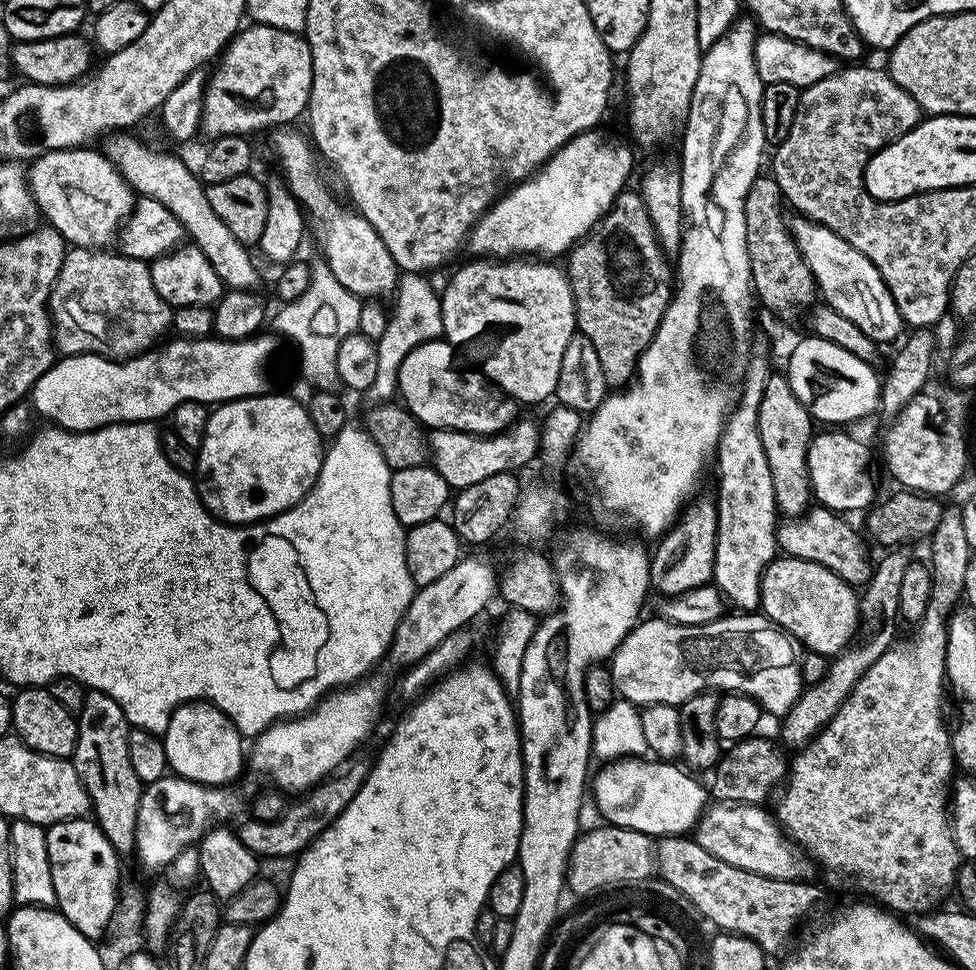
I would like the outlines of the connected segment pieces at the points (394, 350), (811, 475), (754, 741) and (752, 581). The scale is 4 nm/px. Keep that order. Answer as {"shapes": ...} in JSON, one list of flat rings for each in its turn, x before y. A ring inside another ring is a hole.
{"shapes":[[[400,272,396,281,394,301,396,305,391,306,388,317,386,332,382,338,376,341,378,350,378,374,374,382,368,387,367,395,373,396,373,401,388,402,397,395,400,383,400,367,410,354,420,344,427,340,438,340,444,335,442,326,442,306,440,305,441,293,432,289,427,275,419,272]],[[828,430,832,432,817,431,812,437,808,447,808,480,812,484,813,497,823,507,829,508,837,514,860,512,871,509,876,496,876,484,872,481,872,456,868,453,869,445,862,441,855,441,844,430]],[[761,734,747,736,745,740,737,740,732,748,723,753,711,773,710,796,713,801,726,804,759,804,765,803,764,799,775,793,786,780,786,756,775,743,771,744]],[[759,358,748,365,748,379,740,394,738,403,733,407,724,433,720,436,720,446,714,453,714,465,720,475,720,489,714,495,716,506,716,549,714,550,714,570,712,580,719,588,725,601,733,609,752,614,760,607,760,579,769,564,778,556,776,533,778,531,778,509,774,498,774,482,770,478,770,466,766,462,766,450,762,450,762,438,758,434,758,410,762,402,764,387,768,385,770,369]]]}

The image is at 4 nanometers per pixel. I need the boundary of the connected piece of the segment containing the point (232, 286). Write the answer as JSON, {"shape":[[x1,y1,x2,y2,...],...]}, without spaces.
{"shape":[[112,134,108,141,102,145,102,151,108,157,108,161,126,178,126,182,132,187,133,193,140,196,154,198,154,202,162,202,178,222,182,222,185,233,190,237,191,243,202,254,206,254,210,266,214,266,214,274,228,290,252,290,257,286,260,276,252,265,252,256,249,249,234,234,230,234,230,228,214,209,210,207,210,198,204,193,205,185,199,175,192,172,176,156,170,156,166,152,159,152,140,140,135,140,132,134]]}

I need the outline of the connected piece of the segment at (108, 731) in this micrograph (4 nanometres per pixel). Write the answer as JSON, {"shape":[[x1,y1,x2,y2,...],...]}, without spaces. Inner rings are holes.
{"shape":[[85,691,82,710,78,713,76,721,78,738,74,754,70,758,86,794,92,800,91,811,96,823,99,824,102,834,106,834,110,846,114,846,116,853,124,858,131,857,136,847,136,819,142,791,138,774,134,774,134,765,130,763,130,750,126,750,129,727,126,714,122,714,122,706,118,706,114,698,110,698,104,692]]}

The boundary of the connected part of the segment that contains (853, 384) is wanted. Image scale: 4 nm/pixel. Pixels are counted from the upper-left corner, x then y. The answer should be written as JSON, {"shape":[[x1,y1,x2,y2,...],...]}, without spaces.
{"shape":[[815,335,803,337,786,369,788,384,797,394,799,401,806,406,815,421,830,422,832,426,844,426,860,420,862,417,871,416,879,407,881,381,874,372,875,367,866,361,854,356,848,350,831,341]]}

